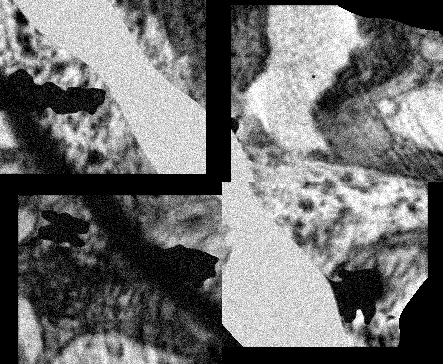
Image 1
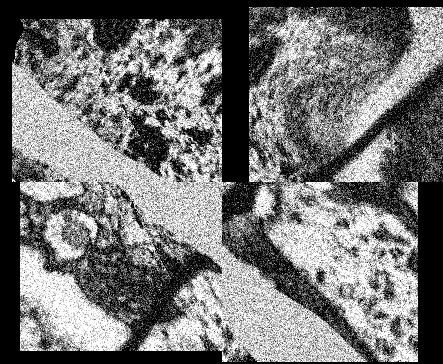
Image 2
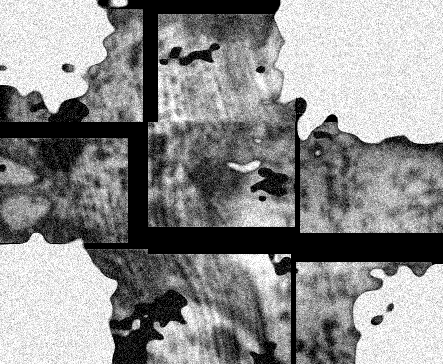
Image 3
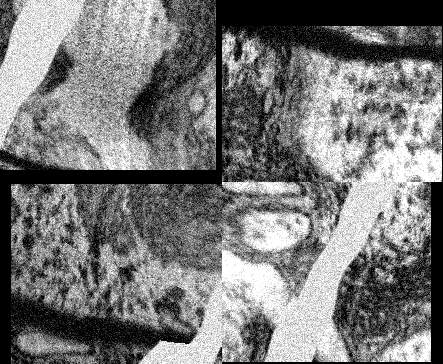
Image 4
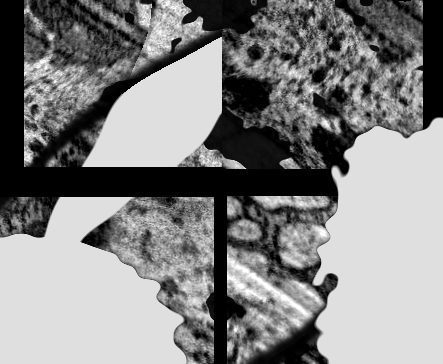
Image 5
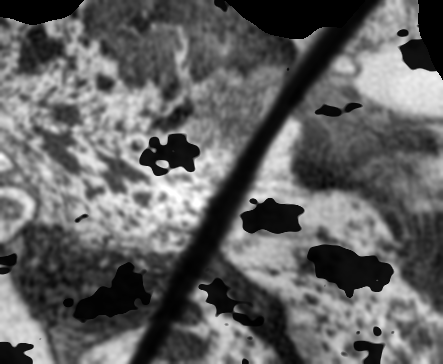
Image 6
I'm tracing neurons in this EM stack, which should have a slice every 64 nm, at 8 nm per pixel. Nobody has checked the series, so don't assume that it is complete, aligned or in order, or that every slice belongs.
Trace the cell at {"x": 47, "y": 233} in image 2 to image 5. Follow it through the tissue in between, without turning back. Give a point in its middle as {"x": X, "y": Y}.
{"x": 303, "y": 244}

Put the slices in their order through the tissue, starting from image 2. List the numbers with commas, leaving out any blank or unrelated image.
2, 6, 5, 3, 4, 1

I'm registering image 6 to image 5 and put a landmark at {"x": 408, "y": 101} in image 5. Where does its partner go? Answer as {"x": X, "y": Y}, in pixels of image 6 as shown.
{"x": 149, "y": 127}

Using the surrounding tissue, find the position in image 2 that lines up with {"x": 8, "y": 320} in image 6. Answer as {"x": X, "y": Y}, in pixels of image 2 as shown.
{"x": 85, "y": 322}

